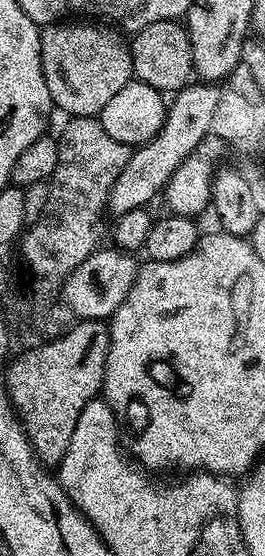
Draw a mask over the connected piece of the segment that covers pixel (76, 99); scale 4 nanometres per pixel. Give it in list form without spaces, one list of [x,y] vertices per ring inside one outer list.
[[[69,20],[52,23],[40,33],[42,70],[52,105],[71,118],[96,117],[110,97],[119,92],[133,76],[130,45],[124,35],[109,26],[104,27],[102,33],[95,26],[98,25],[83,20]]]

